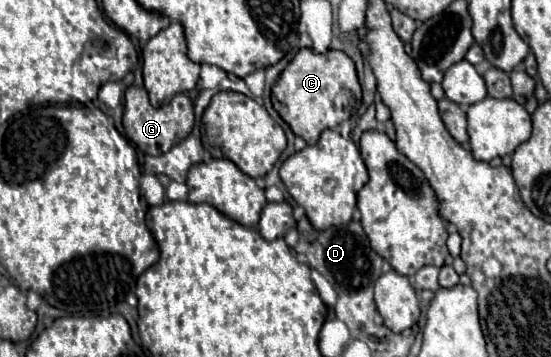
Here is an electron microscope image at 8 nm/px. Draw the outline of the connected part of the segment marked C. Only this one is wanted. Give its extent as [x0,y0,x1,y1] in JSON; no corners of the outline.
[272,48,362,144]

